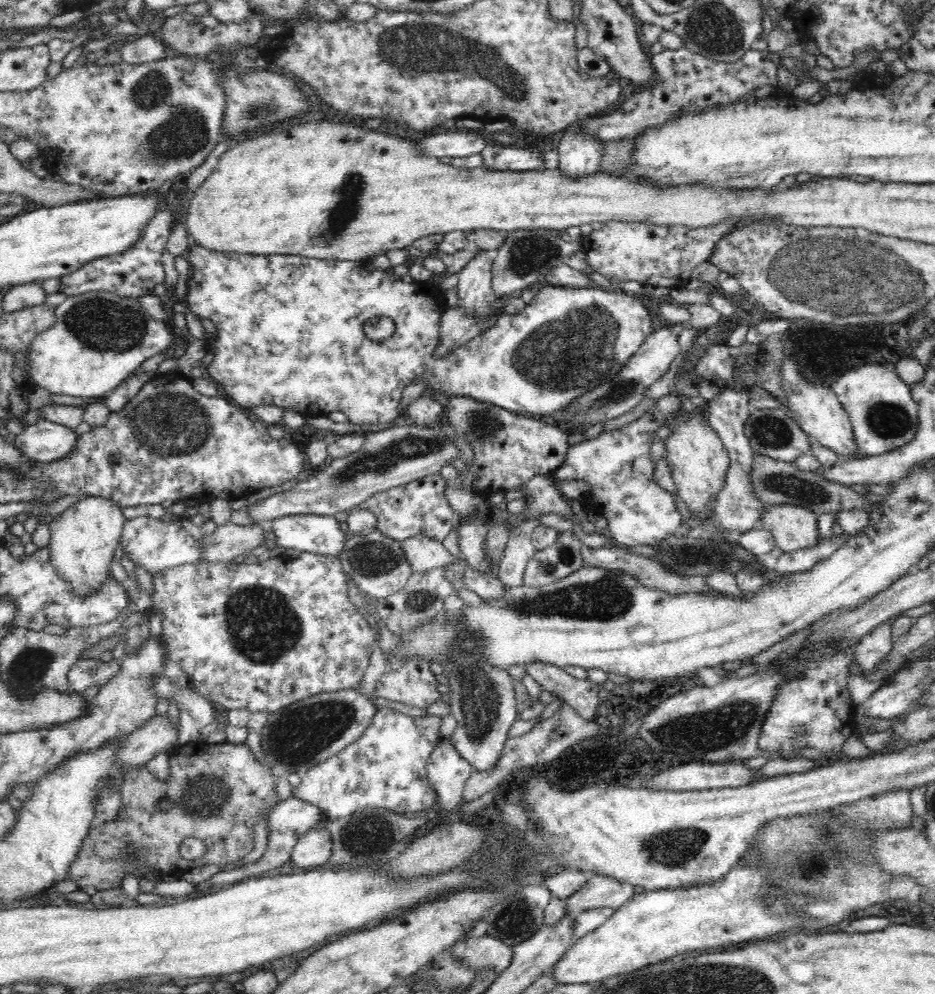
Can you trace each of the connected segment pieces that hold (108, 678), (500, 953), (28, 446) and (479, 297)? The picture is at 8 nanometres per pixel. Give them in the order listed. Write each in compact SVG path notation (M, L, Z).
M78 659L71 666L68 683L74 692L83 692L95 686L102 689L107 686L120 672L122 660L111 659L108 662L100 659Z
M488 934L477 938L468 938L462 963L478 972L481 969L493 968L499 975L512 960L512 949L499 938Z
M40 419L36 424L24 427L23 431L15 436L12 443L17 450L30 460L35 460L38 463L49 463L63 459L69 452L72 452L78 437L79 435L75 430L47 419Z
M479 249L471 258L470 261L466 263L466 266L459 272L459 282L458 282L458 296L461 298L461 303L458 307L466 311L466 315L474 315L476 319L484 321L484 324L488 326L493 315L493 304L495 300L499 297L493 291L492 286L492 273L491 268L493 267L493 254L488 251Z

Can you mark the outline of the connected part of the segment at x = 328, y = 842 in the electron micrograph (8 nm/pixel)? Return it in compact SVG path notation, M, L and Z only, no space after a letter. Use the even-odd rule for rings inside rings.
M324 828L312 829L298 838L291 860L300 868L316 869L328 862L333 851L331 834Z

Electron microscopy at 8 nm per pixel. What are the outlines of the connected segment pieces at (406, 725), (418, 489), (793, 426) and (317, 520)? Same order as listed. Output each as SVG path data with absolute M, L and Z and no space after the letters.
M382 706L358 740L303 772L293 796L317 806L324 820L330 821L363 808L385 808L398 813L427 809L437 797L428 781L426 766L432 750L444 740L440 726L440 716L407 716L398 706Z
M436 472L436 474L424 476L424 478L404 484L404 486L376 492L356 509L370 510L377 518L377 531L400 544L404 540L420 534L443 542L454 528L453 508L445 497L446 485L444 477Z
M784 406L751 410L744 424L744 432L755 454L766 455L777 461L792 463L802 454L811 453L808 435L801 429L801 425L789 416Z
M315 514L281 516L267 522L266 525L272 528L277 545L286 550L339 558L347 542L347 529L333 516Z

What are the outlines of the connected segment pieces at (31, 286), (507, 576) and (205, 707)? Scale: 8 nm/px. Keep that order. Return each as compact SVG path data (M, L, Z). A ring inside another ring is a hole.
M41 282L14 285L5 289L2 300L3 312L16 312L38 306L46 300L46 292L42 289Z
M543 514L525 519L520 526L510 527L509 540L494 575L508 589L523 586L523 577L528 562L535 555L536 548L531 540L538 518Z
M158 676L154 693L159 698L175 700L179 710L179 746L200 740L202 728L215 719L214 707L204 695L174 684L168 676Z

